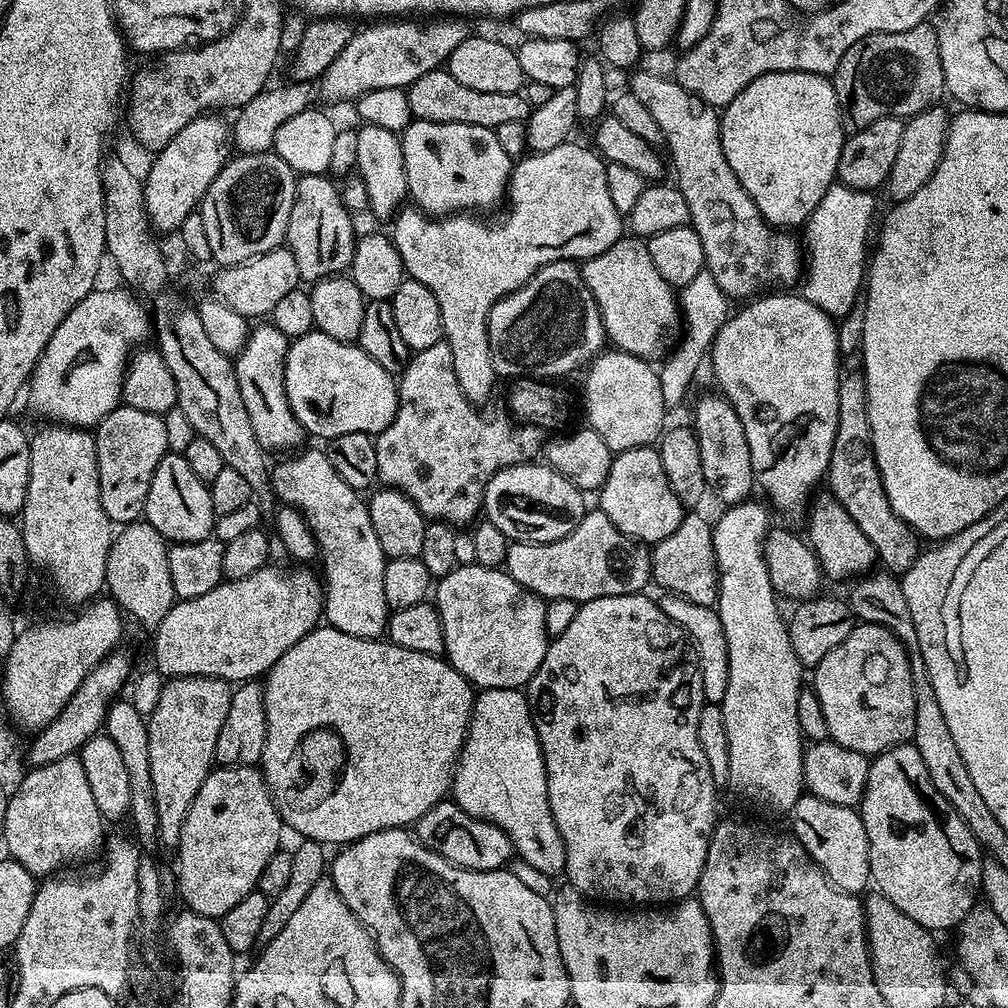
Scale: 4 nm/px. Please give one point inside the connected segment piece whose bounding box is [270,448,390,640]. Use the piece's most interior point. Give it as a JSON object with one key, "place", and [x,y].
{"place":[354,600]}

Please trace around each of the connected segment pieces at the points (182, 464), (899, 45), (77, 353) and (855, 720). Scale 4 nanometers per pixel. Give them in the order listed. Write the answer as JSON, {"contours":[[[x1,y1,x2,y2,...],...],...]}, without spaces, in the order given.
{"contours":[[[167,452,162,462,158,462,158,470,154,470,150,494,146,494,143,519,168,542,185,544,209,539,216,527,216,517,208,485,200,481,194,470,190,470,190,462,186,462,184,455]],[[925,22,910,30,879,32,854,42,854,46,850,46,850,50,846,50,842,62,838,62,831,81,838,98,840,116,844,119,845,125,852,130,865,128,878,122,878,118,887,116,901,118,917,116,922,110,939,105,941,103,940,95,943,97,946,89,935,27,931,23]],[[123,287,102,288,82,298,62,318,31,374,26,397,33,410,45,416,45,421,95,429,121,403,128,361,134,349,143,345,147,336,149,339,149,309,145,305,143,308,136,301,139,299]],[[857,623,850,630,846,642,834,646,822,662,812,669,811,691,815,692,822,714,826,714,826,726,830,739,872,758,897,744,907,744,915,734,915,698,911,682,910,662,904,643,893,632,877,624]]]}

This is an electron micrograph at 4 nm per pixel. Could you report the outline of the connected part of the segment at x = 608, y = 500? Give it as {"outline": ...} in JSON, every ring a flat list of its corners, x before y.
{"outline":[[652,446,631,448,625,452,615,453,610,466,610,474,600,488,598,499,600,499,599,511,604,512,606,518,610,518,610,522,614,522,614,526,618,526,618,530,622,530,622,534,640,541,645,546,655,546,662,538,670,538,670,534,674,534,674,530,678,530,682,518,686,515,684,505,674,494,674,490,662,470,662,458,659,451]]}

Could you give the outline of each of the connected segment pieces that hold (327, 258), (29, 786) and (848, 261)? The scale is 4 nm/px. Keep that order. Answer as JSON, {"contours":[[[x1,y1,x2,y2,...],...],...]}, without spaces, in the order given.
{"contours":[[[301,175,296,182,296,197,294,206,290,210,290,222,288,223,288,235,286,246,294,254,294,262,298,262,298,274,301,281,315,282,324,279,325,276,335,276,343,273,352,263,352,255,356,249,358,232,352,229,353,217,344,205,344,197,335,179,327,175,308,176]],[[75,754,28,770,16,792,14,788,9,795,2,832,7,855,26,866,32,876,47,878,68,866,63,864,94,851,100,844,103,826,90,795,90,782,86,782,86,770,82,770,80,757]],[[833,182,803,229,806,271,802,276,802,295,833,318,846,315,855,304,857,307,861,299,866,284,866,265,870,260,868,231,872,228,872,215,876,212,874,197,872,192,854,190]]]}

